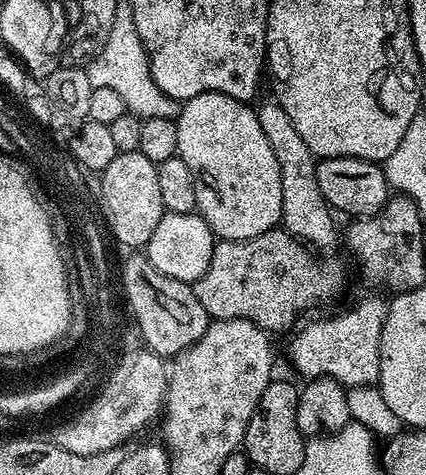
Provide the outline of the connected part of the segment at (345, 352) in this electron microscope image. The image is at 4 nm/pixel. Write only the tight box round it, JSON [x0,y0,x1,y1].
[290,295,387,389]

